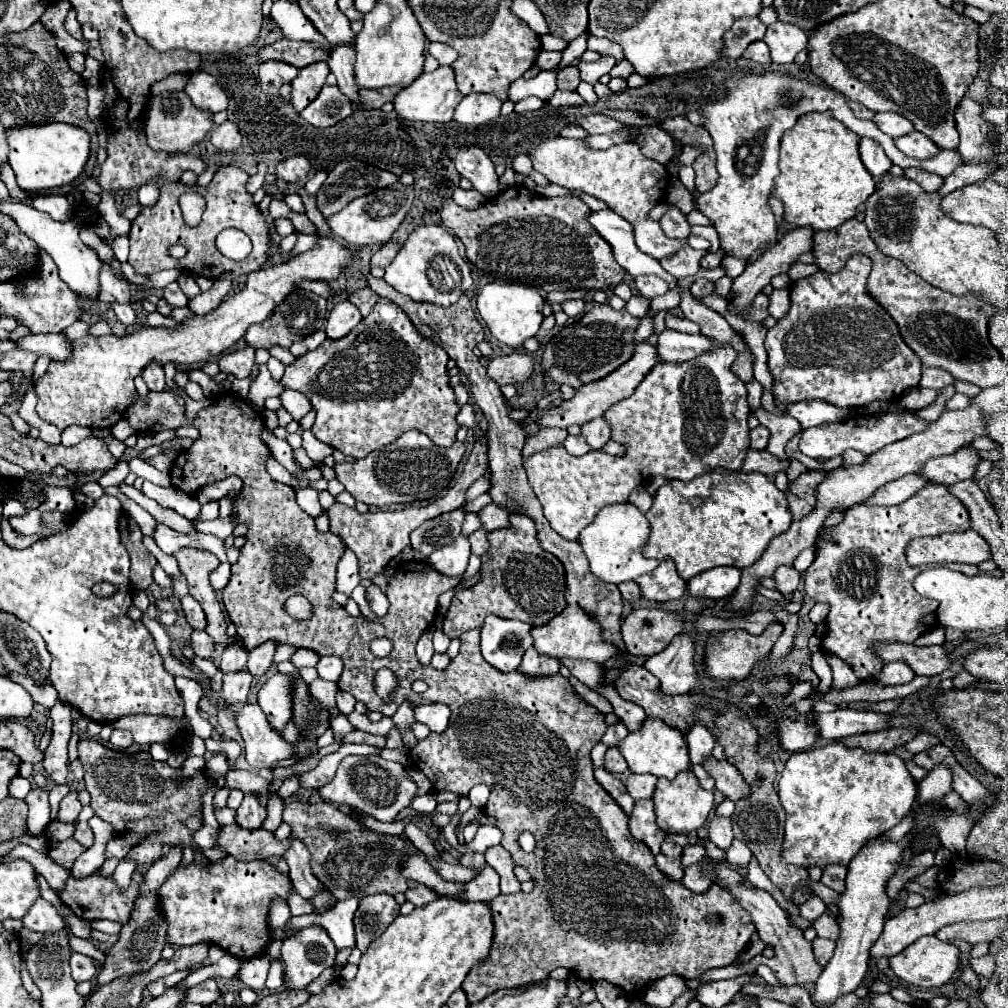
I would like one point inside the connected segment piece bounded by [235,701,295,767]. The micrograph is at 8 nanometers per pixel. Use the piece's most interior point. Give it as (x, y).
(263, 745)

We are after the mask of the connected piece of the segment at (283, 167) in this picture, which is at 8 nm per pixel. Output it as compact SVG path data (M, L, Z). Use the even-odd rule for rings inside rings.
M299 155L299 157L289 157L289 159L281 161L275 169L275 175L281 181L297 183L297 181L303 181L307 177L309 169L311 169L311 165L307 163L307 159L303 155Z

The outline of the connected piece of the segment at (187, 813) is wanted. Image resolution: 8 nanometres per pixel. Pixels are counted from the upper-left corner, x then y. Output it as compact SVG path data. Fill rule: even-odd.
M81 737L79 739L79 761L85 767L85 789L91 793L91 807L95 811L97 817L101 817L103 821L109 821L111 825L115 825L115 829L119 831L139 831L145 835L143 843L133 847L129 851L129 855L125 859L135 859L137 861L137 869L149 869L153 861L157 861L163 855L165 843L167 847L181 843L197 847L193 843L193 833L187 829L185 821L187 817L201 817L201 795L207 789L207 777L203 773L197 773L191 781L185 781L183 785L175 785L173 783L173 769L167 763L155 761L151 759L149 753L127 753L127 751L113 751L109 747L105 747L103 743L99 743L97 739L87 739Z

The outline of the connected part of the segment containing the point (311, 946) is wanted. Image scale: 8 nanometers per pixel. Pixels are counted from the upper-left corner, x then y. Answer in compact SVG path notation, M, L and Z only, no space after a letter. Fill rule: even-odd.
M311 925L283 941L281 961L285 965L285 987L305 989L327 967L333 967L337 949L319 925Z

